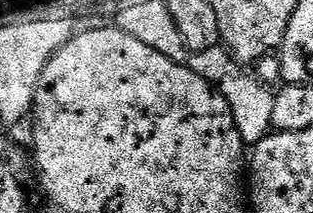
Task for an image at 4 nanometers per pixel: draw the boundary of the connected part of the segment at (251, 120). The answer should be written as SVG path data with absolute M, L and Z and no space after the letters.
M221 46L212 49L193 52L188 59L190 70L213 84L228 101L230 112L236 121L237 131L245 146L253 147L260 140L266 138L271 132L272 105L274 104L273 92L267 91L250 75L230 53Z

